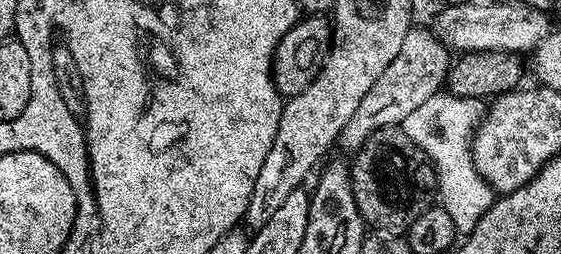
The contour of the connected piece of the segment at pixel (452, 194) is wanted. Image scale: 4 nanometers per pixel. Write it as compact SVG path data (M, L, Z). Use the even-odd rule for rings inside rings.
M438 94L427 98L419 110L407 114L399 127L407 134L407 138L411 138L411 142L415 142L415 146L425 151L425 157L432 162L437 172L436 199L440 207L451 214L458 233L467 234L479 226L479 218L483 218L483 214L487 214L493 205L495 193L473 165L471 137L475 130L469 126L469 120L461 124L461 116L457 116L457 112L465 112L465 104L457 104L457 96Z

